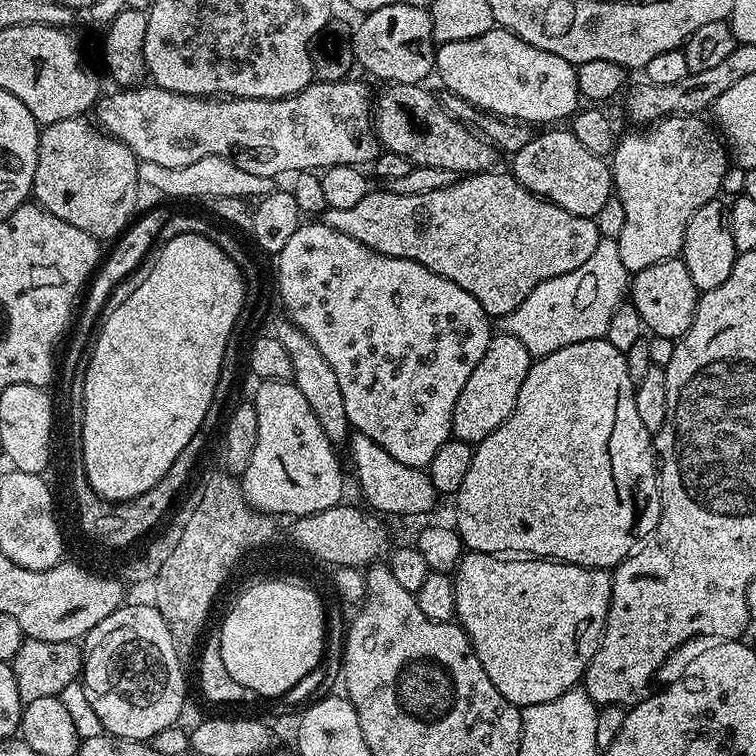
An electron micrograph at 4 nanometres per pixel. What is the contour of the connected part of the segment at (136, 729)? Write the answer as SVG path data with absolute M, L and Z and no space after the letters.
M125 603L114 610L98 626L88 631L82 640L82 683L86 698L101 719L105 733L127 740L151 741L158 730L166 730L177 723L184 708L184 672L182 661L175 652L173 625L151 603Z

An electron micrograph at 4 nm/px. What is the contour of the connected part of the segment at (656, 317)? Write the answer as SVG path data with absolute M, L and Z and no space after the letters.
M683 259L663 260L654 266L646 266L646 270L635 273L630 280L630 303L638 310L645 329L653 336L665 336L671 340L684 335L696 313L698 293L694 282L690 279L690 270L686 270Z

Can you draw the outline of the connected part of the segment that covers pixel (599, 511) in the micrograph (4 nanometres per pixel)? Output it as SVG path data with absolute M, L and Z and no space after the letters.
M603 338L574 342L574 346L562 346L562 350L554 350L554 354L539 357L526 374L522 390L518 390L518 402L510 418L506 418L506 422L502 422L502 426L498 426L494 434L473 447L470 470L460 489L454 493L454 527L460 533L460 541L464 543L465 549L493 554L523 554L528 558L547 558L558 560L561 564L577 564L583 568L605 570L615 569L616 565L632 555L641 543L651 536L660 517L660 482L654 455L654 440L638 418L638 410L634 406L635 393L630 370L626 370L624 353L610 346L610 342Z

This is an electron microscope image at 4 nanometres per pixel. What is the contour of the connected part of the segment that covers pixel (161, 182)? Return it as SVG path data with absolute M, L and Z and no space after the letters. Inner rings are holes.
M221 156L198 158L198 162L190 162L190 166L157 166L155 162L140 161L140 183L145 189L153 188L164 196L173 196L176 200L202 201L209 196L217 198L243 196L259 198L273 191L274 184L269 177L250 174L242 170L234 162Z

